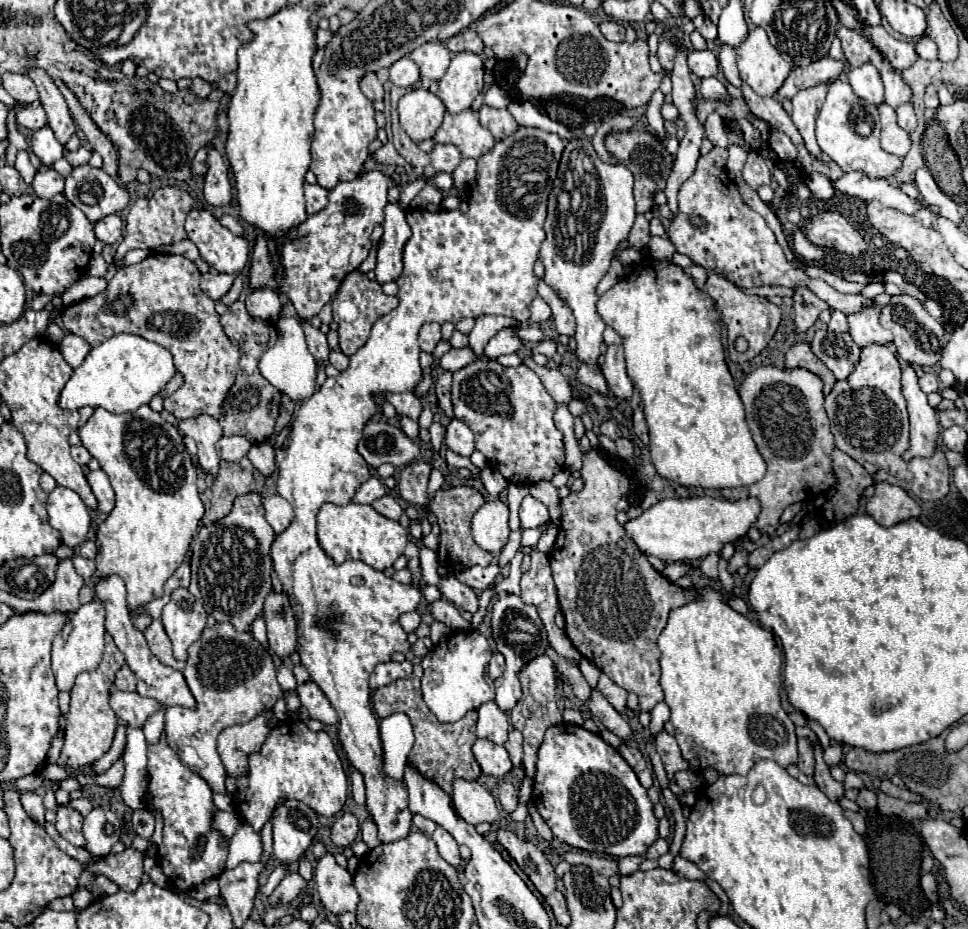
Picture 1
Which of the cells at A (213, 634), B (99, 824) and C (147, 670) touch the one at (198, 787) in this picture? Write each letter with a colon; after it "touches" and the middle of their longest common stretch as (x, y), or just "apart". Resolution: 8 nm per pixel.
A: touches (185, 764)
B: apart
C: apart

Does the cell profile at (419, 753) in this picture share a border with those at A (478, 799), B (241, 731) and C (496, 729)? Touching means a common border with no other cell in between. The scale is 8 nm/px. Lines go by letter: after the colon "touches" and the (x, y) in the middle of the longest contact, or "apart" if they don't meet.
A: touches (463, 779)
B: apart
C: touches (475, 725)

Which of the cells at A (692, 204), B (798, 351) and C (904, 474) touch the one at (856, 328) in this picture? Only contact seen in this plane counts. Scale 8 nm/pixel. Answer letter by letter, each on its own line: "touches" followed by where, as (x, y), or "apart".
A: touches (860, 309)
B: apart
C: touches (877, 343)

